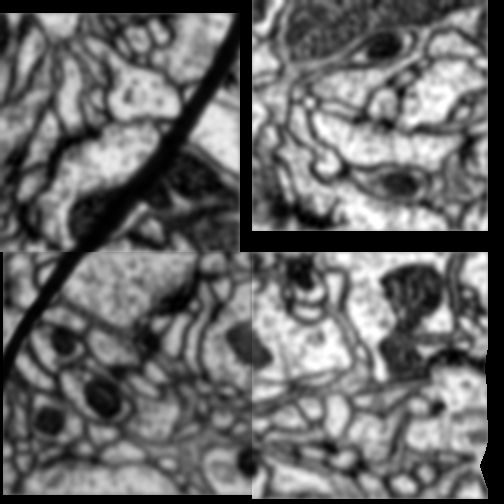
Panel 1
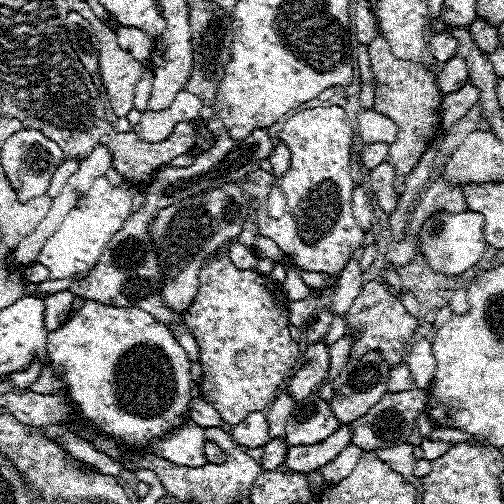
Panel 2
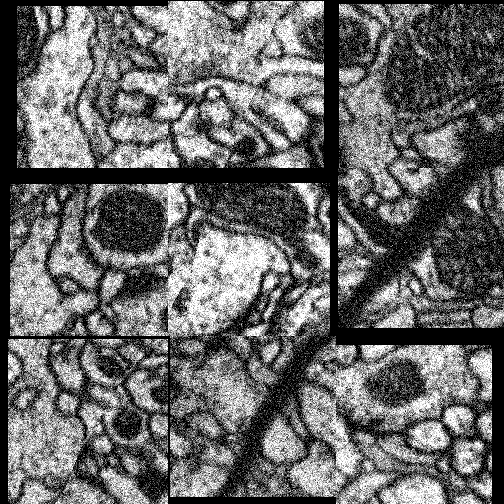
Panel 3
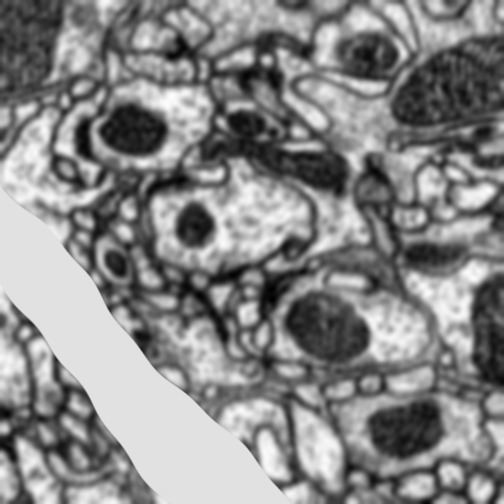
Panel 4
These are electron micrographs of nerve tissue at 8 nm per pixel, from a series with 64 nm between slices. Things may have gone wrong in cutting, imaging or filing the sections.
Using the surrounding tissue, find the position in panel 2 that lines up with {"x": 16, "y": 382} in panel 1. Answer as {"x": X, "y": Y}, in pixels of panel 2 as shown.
{"x": 348, "y": 455}

